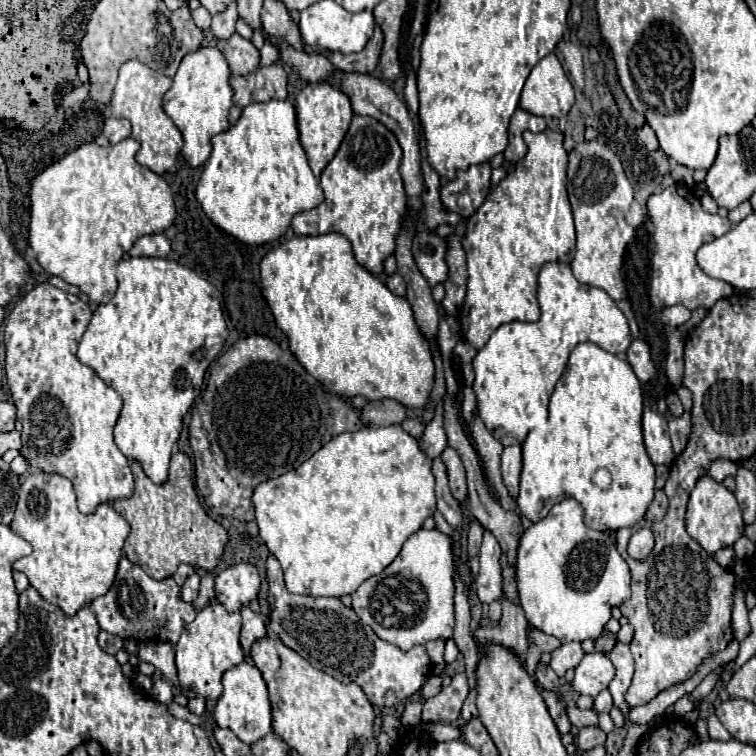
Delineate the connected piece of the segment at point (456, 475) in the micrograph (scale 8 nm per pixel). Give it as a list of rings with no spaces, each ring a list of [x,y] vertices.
[[[450,447],[444,449],[444,453],[440,455],[446,463],[446,469],[448,469],[448,479],[450,479],[450,491],[452,491],[452,497],[458,501],[458,503],[464,503],[466,501],[466,471],[464,471],[464,465],[458,457],[458,453]]]

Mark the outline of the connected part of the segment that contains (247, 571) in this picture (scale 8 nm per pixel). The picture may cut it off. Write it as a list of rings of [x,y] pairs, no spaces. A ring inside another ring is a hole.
[[[238,563],[218,573],[216,577],[216,599],[230,613],[240,611],[242,605],[248,605],[256,599],[260,591],[260,575],[252,563]]]

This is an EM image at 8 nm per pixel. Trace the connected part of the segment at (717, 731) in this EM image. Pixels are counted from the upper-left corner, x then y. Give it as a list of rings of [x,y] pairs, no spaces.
[[[710,715],[708,717],[708,735],[714,741],[730,741],[732,739],[732,735],[724,729],[724,725],[718,721],[716,715]]]

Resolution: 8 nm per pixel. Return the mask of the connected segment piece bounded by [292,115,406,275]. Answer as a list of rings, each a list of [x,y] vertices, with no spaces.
[[[354,115],[336,157],[322,171],[320,187],[324,191],[324,201],[292,219],[294,233],[342,233],[350,241],[356,261],[372,275],[380,275],[384,271],[384,259],[396,251],[396,231],[400,231],[400,219],[404,219],[406,211],[400,159],[402,149],[392,131],[374,117]]]

